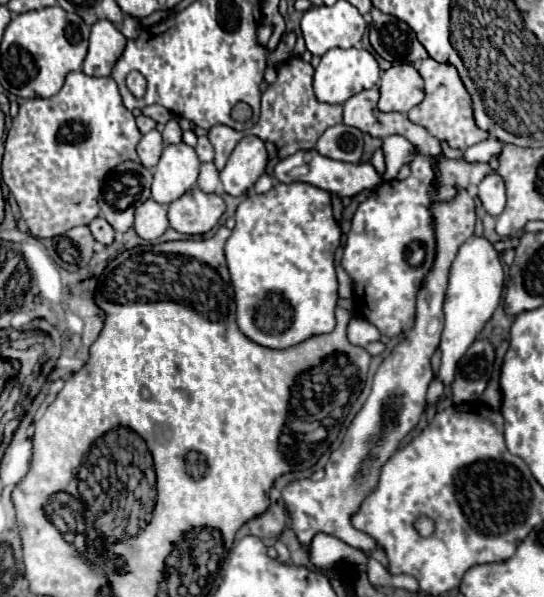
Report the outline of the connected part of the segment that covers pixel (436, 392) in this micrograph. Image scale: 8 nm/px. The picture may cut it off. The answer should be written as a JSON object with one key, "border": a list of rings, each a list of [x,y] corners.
{"border":[[[433,377],[431,385],[429,385],[429,391],[427,391],[427,401],[437,403],[441,399],[441,395],[443,395],[443,383],[437,377]]]}

